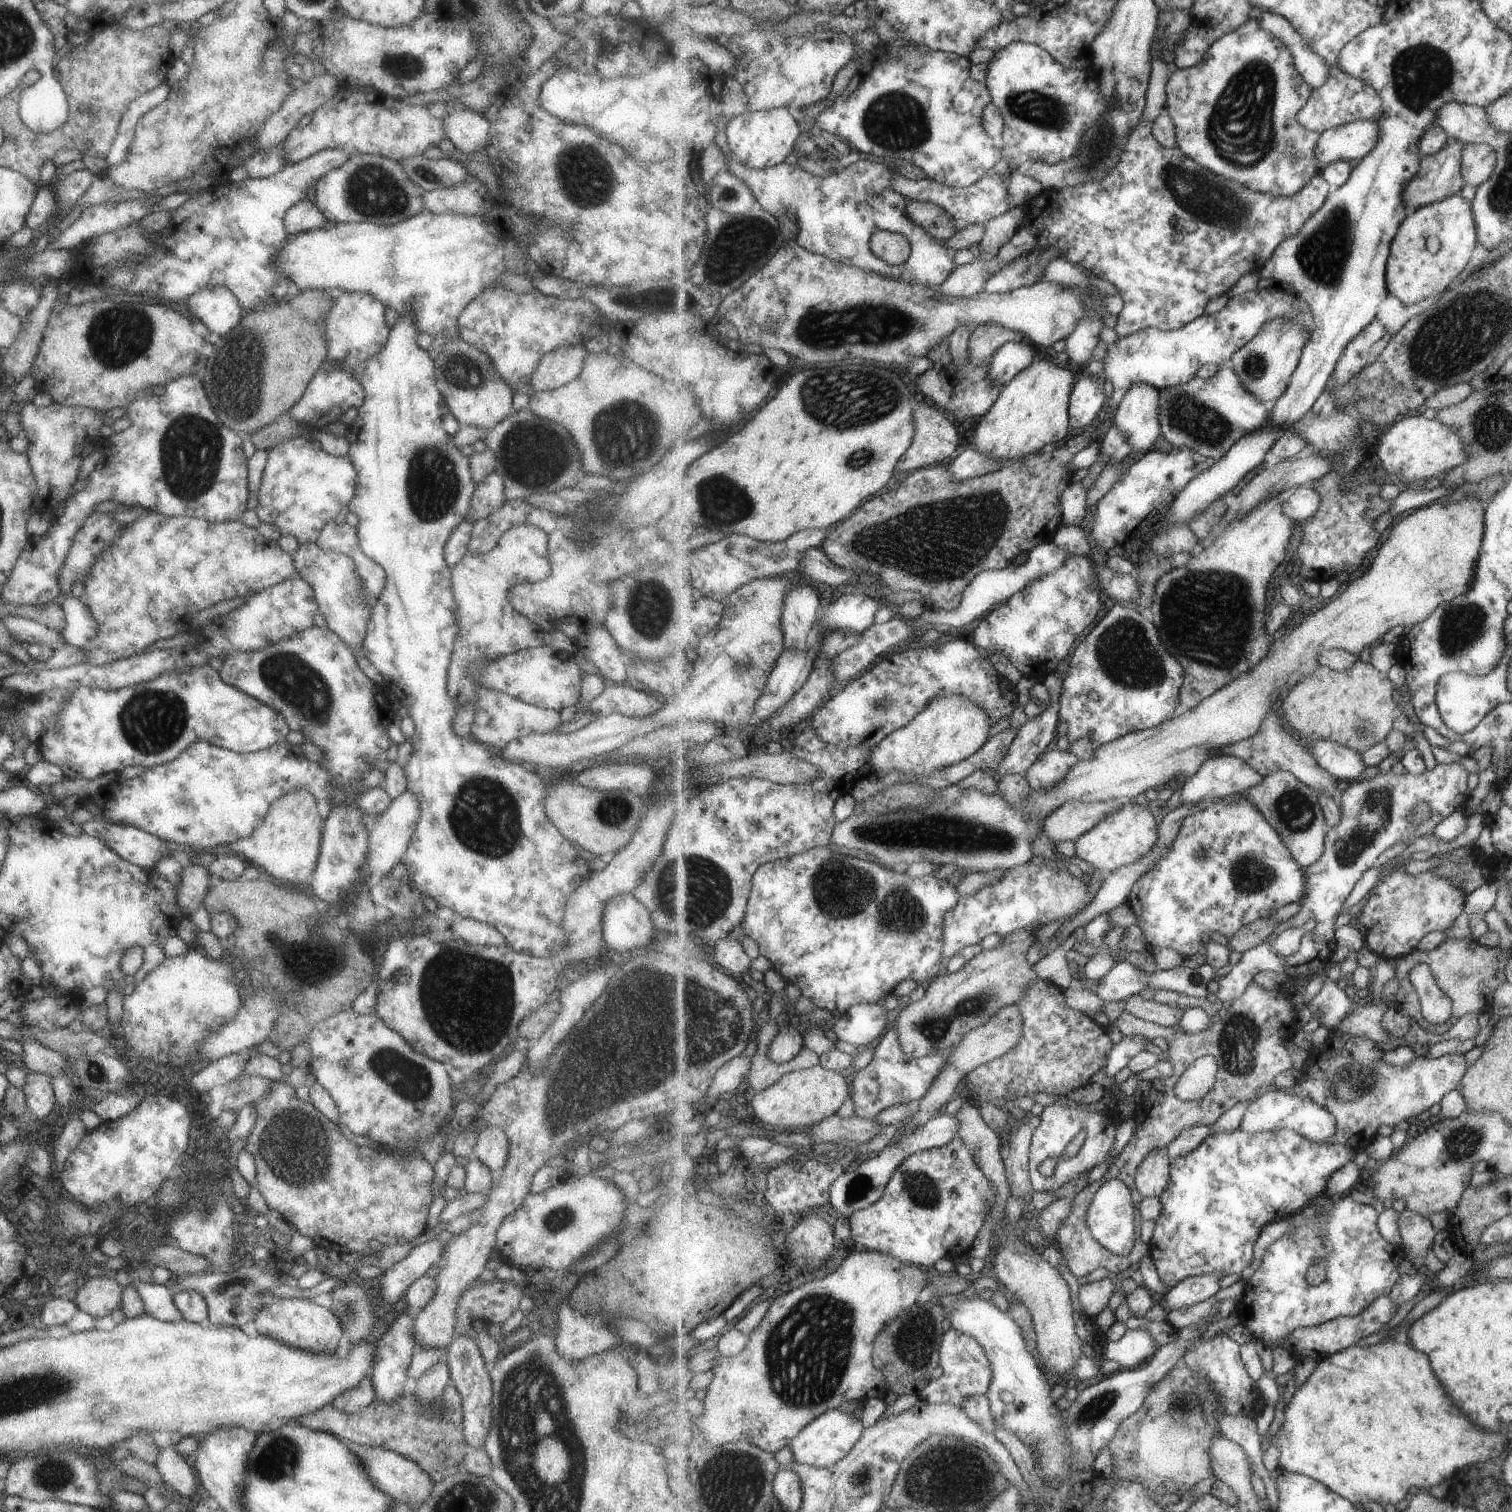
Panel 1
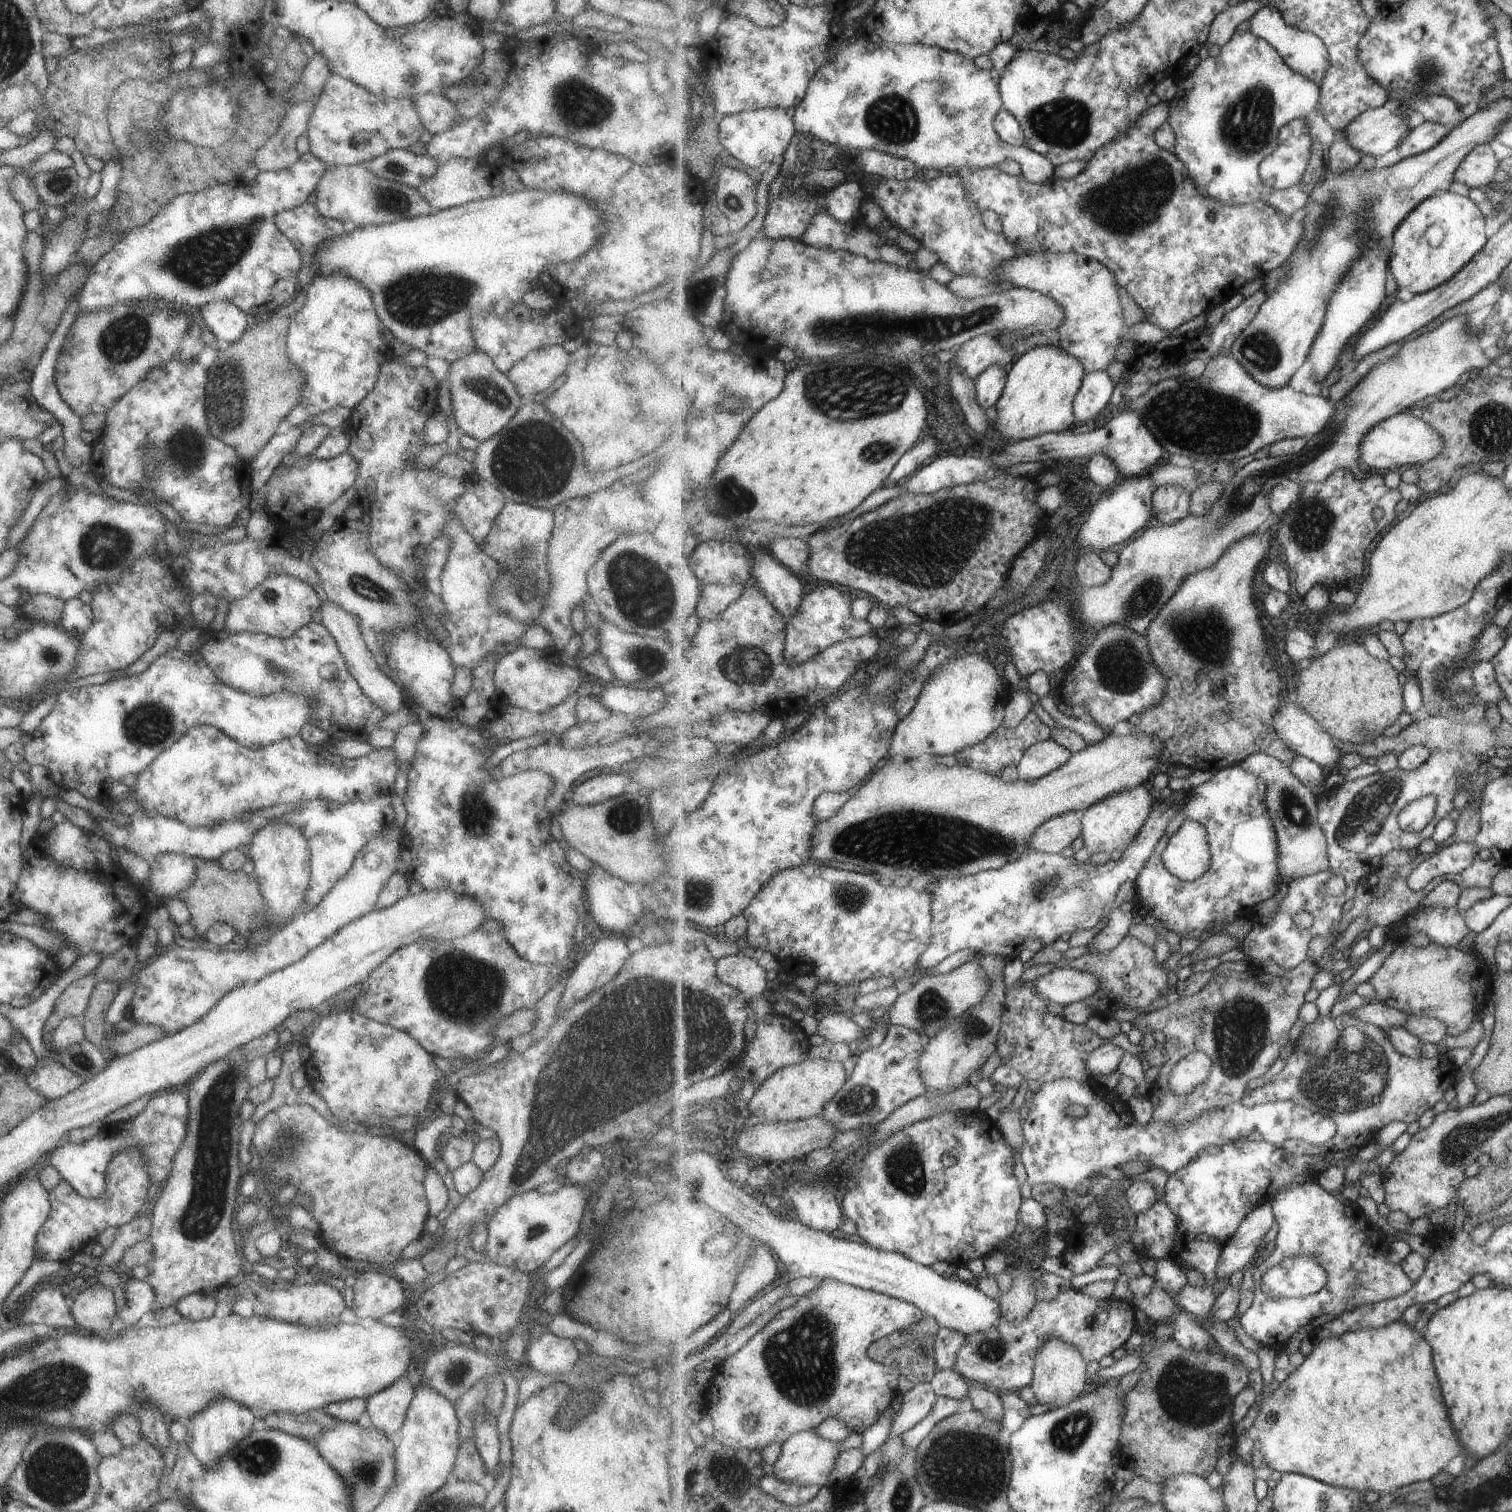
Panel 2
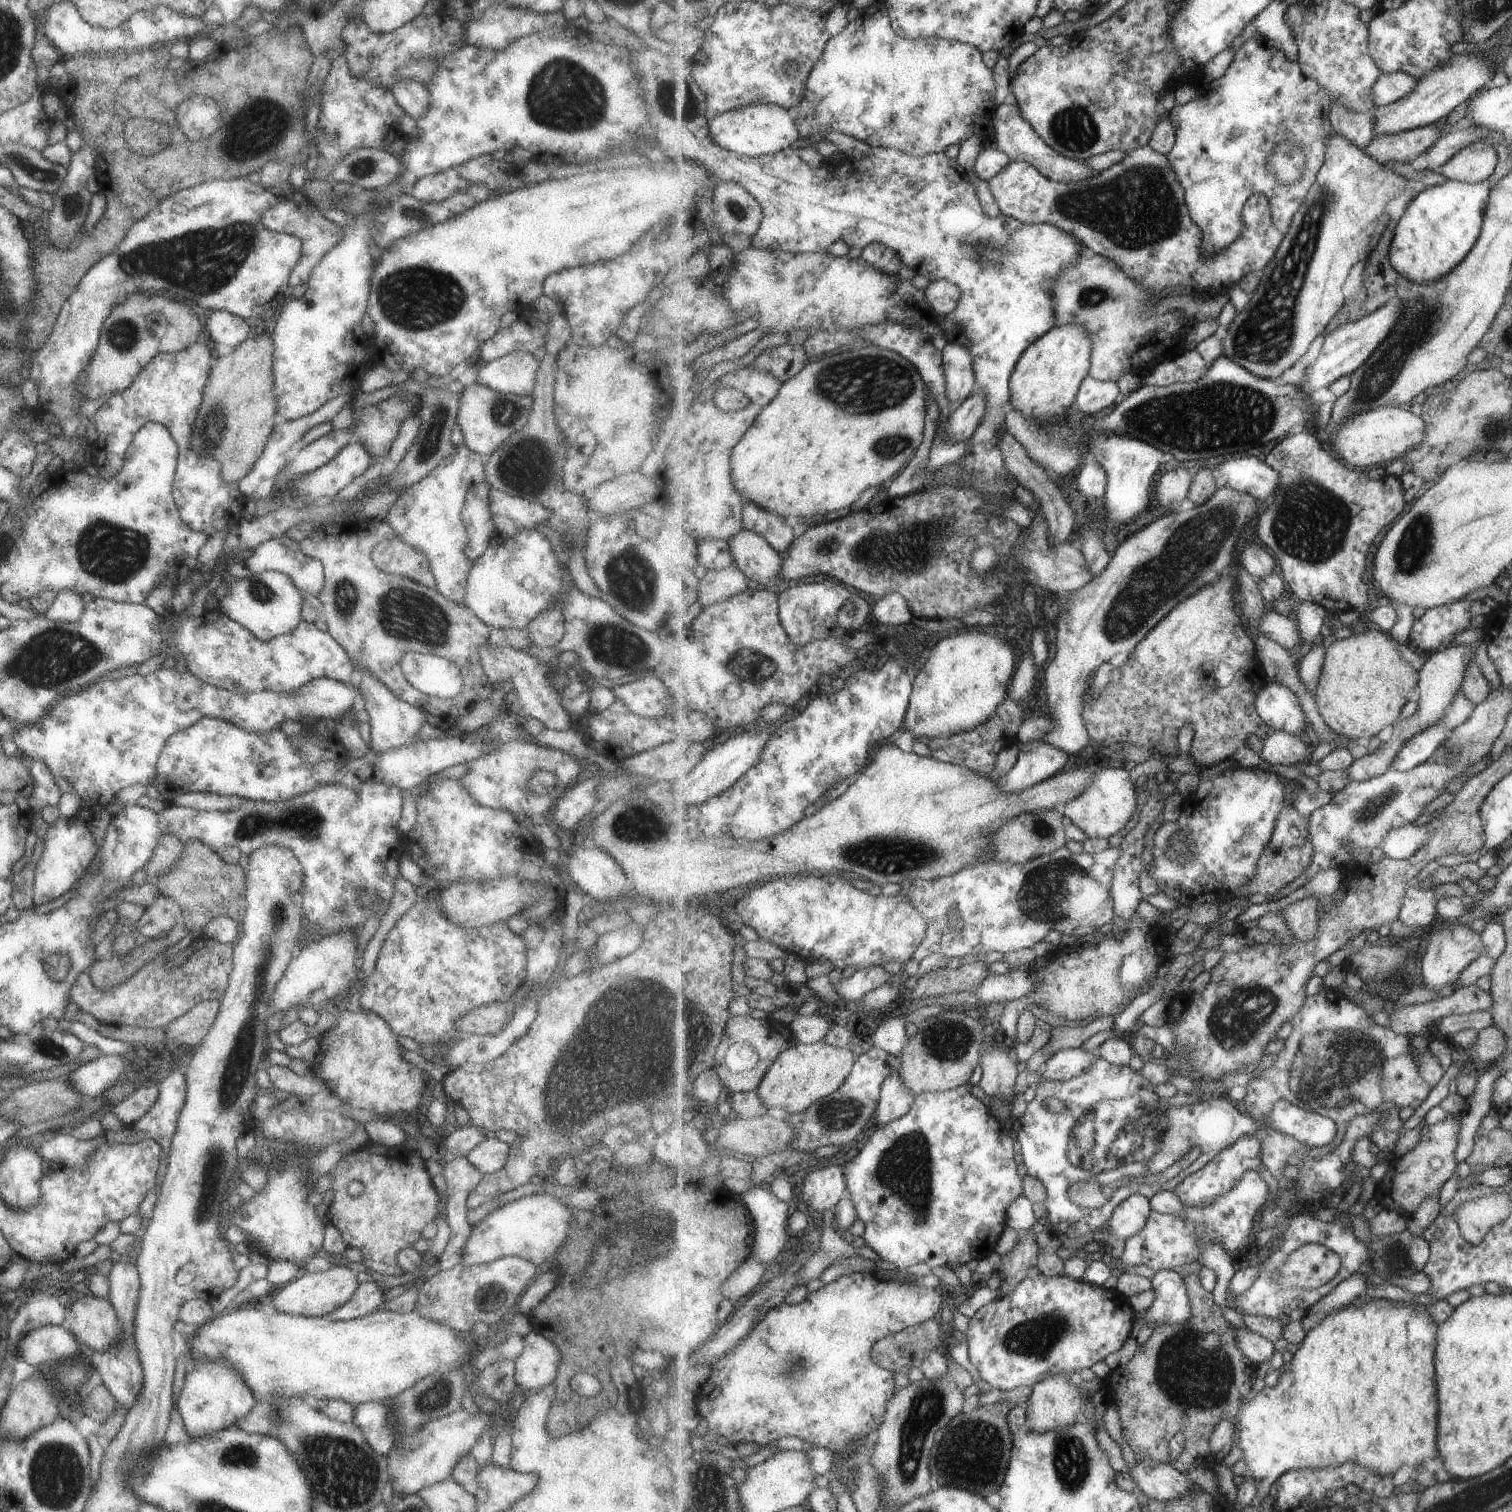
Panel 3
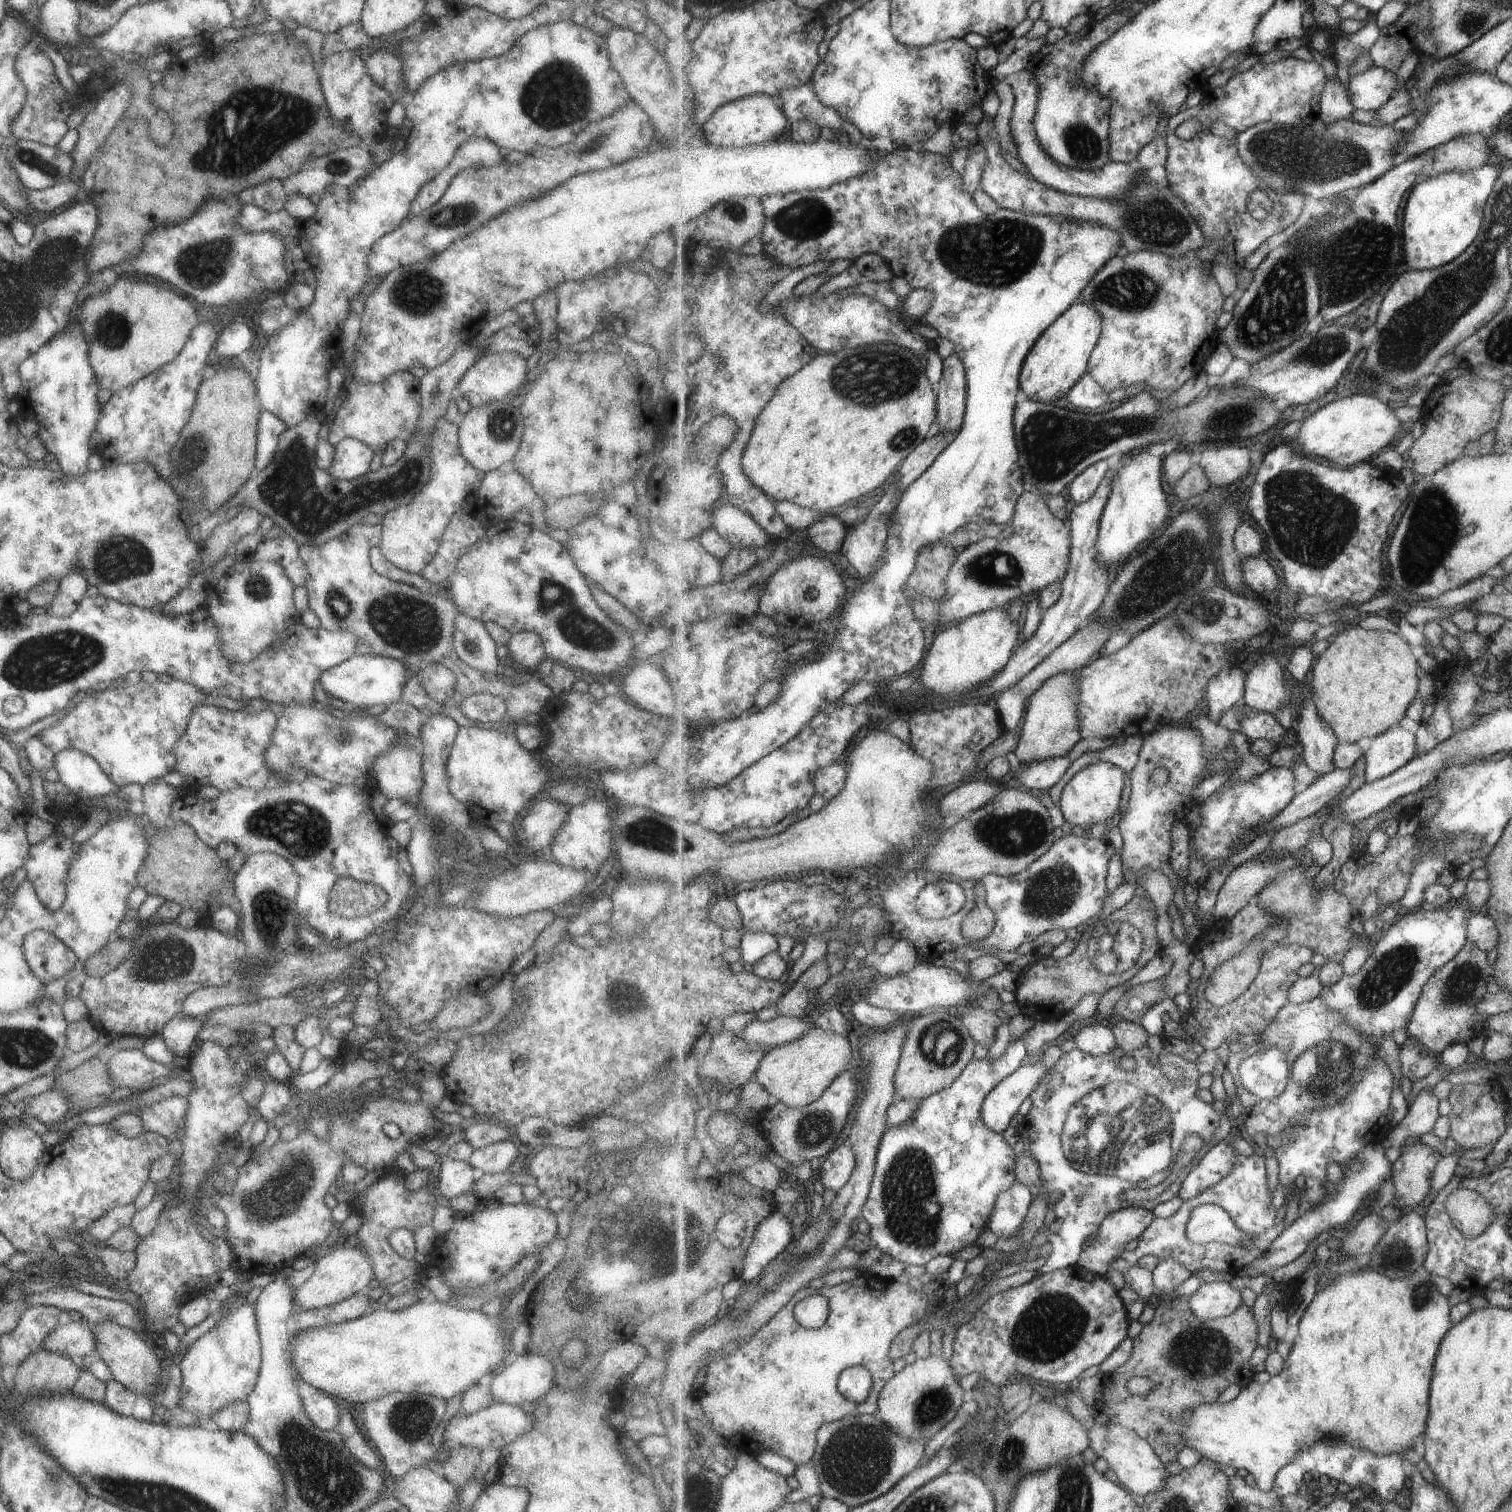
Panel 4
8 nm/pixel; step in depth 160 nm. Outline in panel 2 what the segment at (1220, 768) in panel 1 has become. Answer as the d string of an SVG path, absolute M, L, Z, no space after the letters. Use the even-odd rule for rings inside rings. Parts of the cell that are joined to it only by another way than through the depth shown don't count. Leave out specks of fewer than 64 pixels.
M1172 793L1152 806L1150 817L1133 844L1118 861L1097 866L1088 860L1077 862L1073 857L1029 850L1021 858L1003 868L981 871L963 878L932 880L927 888L934 892L932 943L920 958L921 971L941 964L951 954L972 949L978 956L997 955L1016 959L1025 948L1043 950L1063 934L1094 929L1103 916L1108 917L1125 880L1135 881L1153 856L1159 841L1180 812L1191 793Z

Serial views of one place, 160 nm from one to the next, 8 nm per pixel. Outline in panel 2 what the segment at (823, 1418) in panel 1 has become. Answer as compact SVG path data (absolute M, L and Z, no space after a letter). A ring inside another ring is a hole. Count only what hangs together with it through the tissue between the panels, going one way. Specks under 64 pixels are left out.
M807 1429L790 1436L781 1446L778 1460L774 1464L773 1475L789 1484L827 1486L835 1470L837 1458L843 1450L839 1441L823 1438L815 1429Z

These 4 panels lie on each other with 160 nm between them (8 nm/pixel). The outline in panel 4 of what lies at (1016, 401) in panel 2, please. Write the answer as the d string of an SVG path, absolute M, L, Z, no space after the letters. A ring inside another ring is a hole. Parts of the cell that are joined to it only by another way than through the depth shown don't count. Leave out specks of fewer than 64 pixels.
M1075 302L1067 312L1064 312L1036 342L1036 346L1025 359L1024 366L1020 374L1020 390L1033 400L1049 403L1057 402L1063 397L1067 397L1068 392L1083 378L1088 372L1088 362L1092 352L1100 341L1102 333L1103 317L1092 305Z

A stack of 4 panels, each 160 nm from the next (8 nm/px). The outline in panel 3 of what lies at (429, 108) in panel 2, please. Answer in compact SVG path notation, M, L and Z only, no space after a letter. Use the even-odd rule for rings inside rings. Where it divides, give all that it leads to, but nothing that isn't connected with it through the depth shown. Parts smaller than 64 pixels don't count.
M401 79L395 81L389 90L404 114L413 119L421 115L428 107L430 100L428 92L416 80Z

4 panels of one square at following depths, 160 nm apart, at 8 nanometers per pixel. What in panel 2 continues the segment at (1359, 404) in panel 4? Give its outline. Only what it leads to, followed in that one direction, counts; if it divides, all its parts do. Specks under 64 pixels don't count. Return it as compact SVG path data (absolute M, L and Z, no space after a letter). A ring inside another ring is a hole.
M1403 411L1390 419L1384 420L1368 432L1361 445L1361 460L1377 472L1387 473L1406 467L1422 465L1441 456L1445 450L1445 441L1441 433L1422 417L1414 416L1410 411Z

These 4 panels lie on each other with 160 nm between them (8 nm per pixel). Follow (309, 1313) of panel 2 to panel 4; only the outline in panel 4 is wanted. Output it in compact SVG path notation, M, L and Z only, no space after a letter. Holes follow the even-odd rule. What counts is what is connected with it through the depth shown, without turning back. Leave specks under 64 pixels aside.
M342 1245L323 1249L321 1254L314 1258L314 1269L311 1276L294 1289L293 1302L297 1310L313 1310L323 1308L344 1298L353 1296L367 1288L372 1278L372 1268L360 1247L344 1248Z

